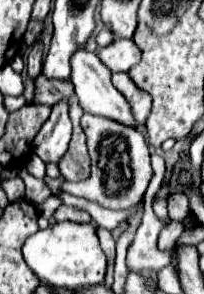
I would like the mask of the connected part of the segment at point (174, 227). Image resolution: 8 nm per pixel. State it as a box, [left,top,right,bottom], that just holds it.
[159,221,183,249]

